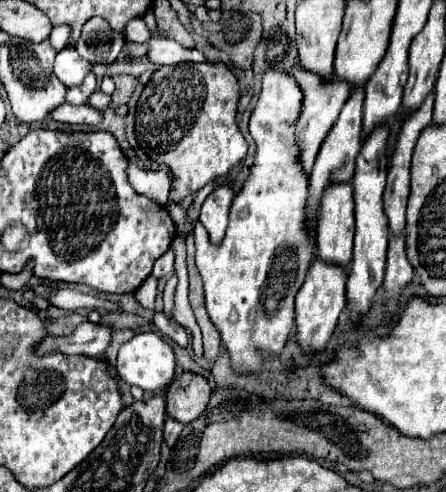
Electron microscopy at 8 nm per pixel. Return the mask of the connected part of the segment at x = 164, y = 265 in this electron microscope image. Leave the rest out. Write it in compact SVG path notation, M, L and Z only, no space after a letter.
M173 247L161 257L161 259L157 259L155 261L155 267L153 267L153 275L159 279L159 277L163 277L163 275L167 275L167 273L171 273L171 267L173 267L173 259L175 259L175 251L173 251Z

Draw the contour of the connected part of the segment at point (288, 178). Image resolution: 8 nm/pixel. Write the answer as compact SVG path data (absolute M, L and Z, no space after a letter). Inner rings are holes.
M277 67L265 69L261 95L249 119L249 133L255 139L257 155L251 173L231 203L227 235L223 243L215 247L209 243L203 225L195 225L195 257L205 285L207 313L221 335L221 343L231 355L233 369L237 373L259 371L263 365L263 353L281 353L295 319L295 293L301 289L311 263L311 245L307 245L307 233L303 233L303 221L307 221L309 173L303 173L303 169L299 169L299 161L295 161L299 155L299 143L295 141L295 121L299 117L301 103L303 93L299 83L287 71ZM227 253L243 253L243 267L239 261L239 273L237 259L231 263Z

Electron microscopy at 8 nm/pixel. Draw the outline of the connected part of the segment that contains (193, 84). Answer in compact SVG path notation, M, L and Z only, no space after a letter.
M221 63L165 65L145 85L137 103L135 135L139 147L153 163L171 169L171 203L179 203L187 195L197 193L245 157L247 143L235 121L237 101L237 79Z

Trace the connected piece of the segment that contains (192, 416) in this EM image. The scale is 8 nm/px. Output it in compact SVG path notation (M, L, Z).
M179 371L167 391L167 415L179 423L195 421L207 407L211 385L203 375Z

